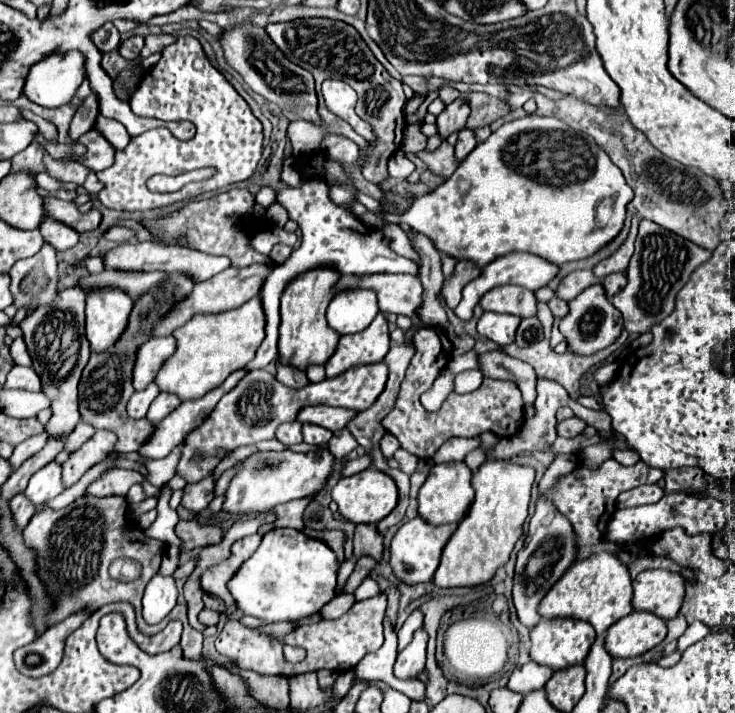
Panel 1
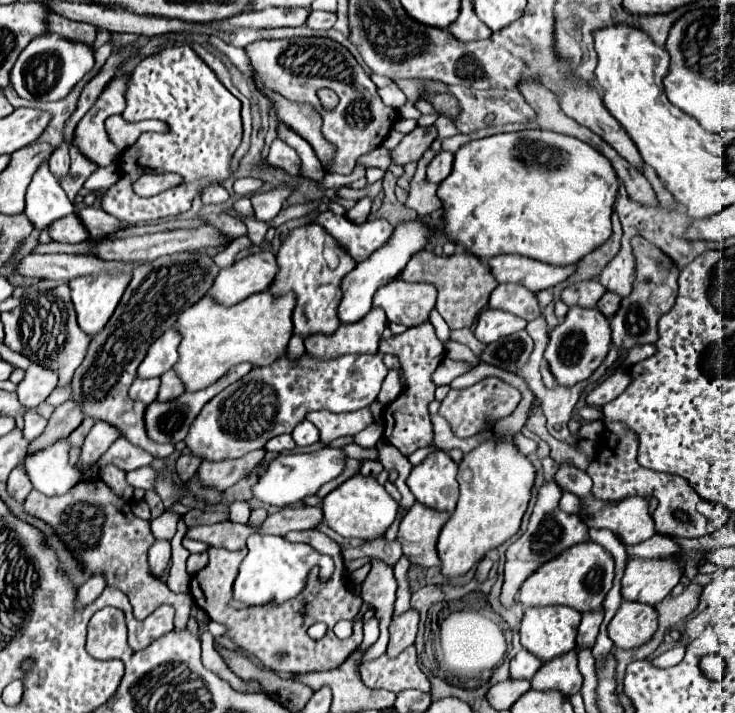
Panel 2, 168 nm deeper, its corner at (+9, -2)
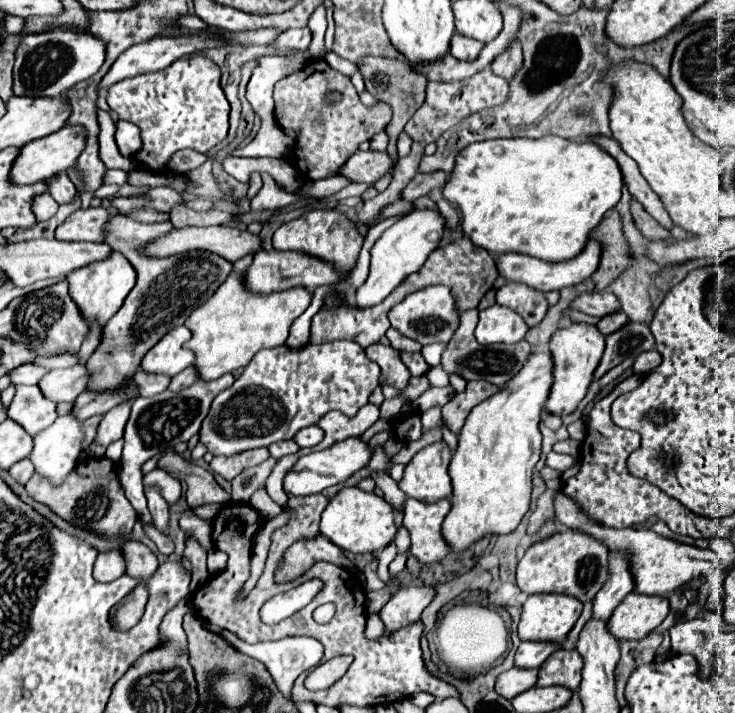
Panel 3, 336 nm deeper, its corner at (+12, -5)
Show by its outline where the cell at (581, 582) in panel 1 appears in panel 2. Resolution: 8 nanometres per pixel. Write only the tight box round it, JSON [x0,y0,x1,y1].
[519,541,615,613]

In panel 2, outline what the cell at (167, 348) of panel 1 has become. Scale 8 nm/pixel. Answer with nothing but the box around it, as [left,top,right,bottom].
[137,329,179,379]

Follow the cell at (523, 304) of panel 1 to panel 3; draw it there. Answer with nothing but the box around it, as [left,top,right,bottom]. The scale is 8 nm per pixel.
[496,282,548,326]

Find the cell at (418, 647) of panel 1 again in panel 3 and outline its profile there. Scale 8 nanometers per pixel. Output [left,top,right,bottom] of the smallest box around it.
[380,586,432,634]

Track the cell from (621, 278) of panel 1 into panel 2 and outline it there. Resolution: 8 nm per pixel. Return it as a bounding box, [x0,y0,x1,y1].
[597,291,621,319]

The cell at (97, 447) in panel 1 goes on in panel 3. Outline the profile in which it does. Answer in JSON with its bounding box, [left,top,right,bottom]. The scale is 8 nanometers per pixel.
[94,404,130,446]

